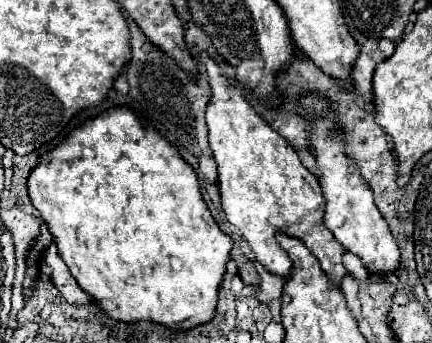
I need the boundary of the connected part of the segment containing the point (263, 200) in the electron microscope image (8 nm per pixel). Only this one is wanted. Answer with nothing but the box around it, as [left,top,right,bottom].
[199,52,347,284]

